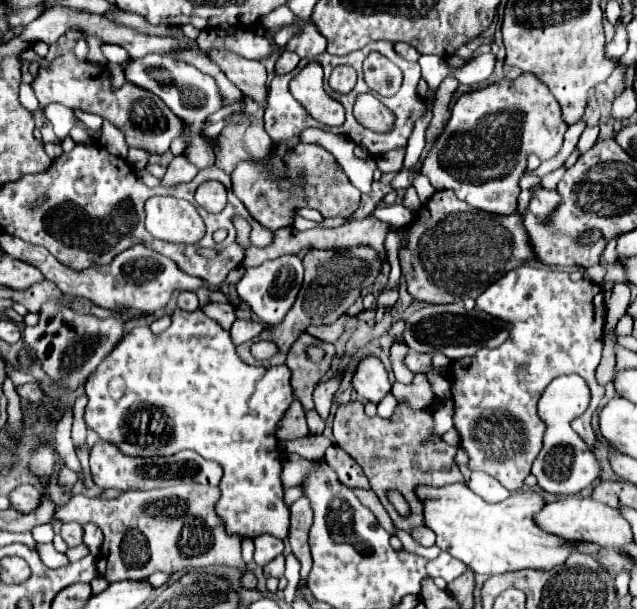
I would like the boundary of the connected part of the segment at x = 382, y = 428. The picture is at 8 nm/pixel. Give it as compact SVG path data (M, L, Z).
M350 401L340 405L334 417L334 441L342 447L370 479L372 491L384 505L386 489L398 489L410 503L412 515L406 519L406 529L412 531L422 523L422 503L418 503L418 495L414 495L414 487L432 485L442 487L450 483L464 483L464 477L454 463L454 455L458 447L444 443L438 435L432 433L434 419L432 413L426 411L408 411L406 407L396 407L392 419L382 419L378 415L368 417L364 413L364 405L358 401Z

